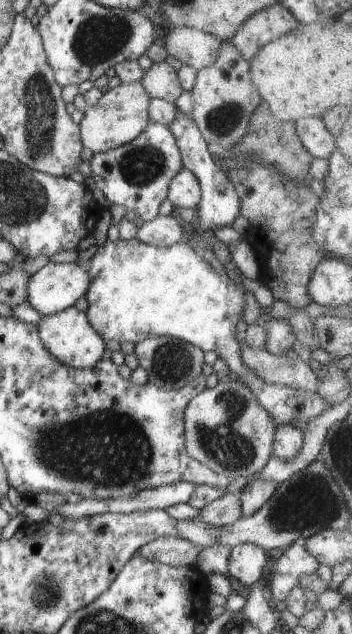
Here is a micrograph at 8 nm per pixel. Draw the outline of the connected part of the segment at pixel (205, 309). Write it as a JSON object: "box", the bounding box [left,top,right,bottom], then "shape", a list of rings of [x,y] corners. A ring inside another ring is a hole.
{"box":[85,238,329,429],"shape":[[[119,238],[117,241],[107,239],[104,245],[97,248],[98,251],[87,266],[91,285],[85,296],[89,303],[85,315],[106,343],[118,341],[120,344],[124,342],[138,344],[150,337],[167,336],[191,343],[194,347],[202,349],[202,353],[214,351],[256,395],[258,403],[272,417],[276,429],[287,424],[291,425],[292,422],[314,419],[328,409],[329,404],[317,392],[270,385],[244,365],[240,357],[242,345],[236,339],[236,327],[244,319],[244,289],[238,287],[234,281],[230,281],[227,273],[216,273],[191,243],[176,243],[171,247],[160,248],[136,239],[125,241]]]}

